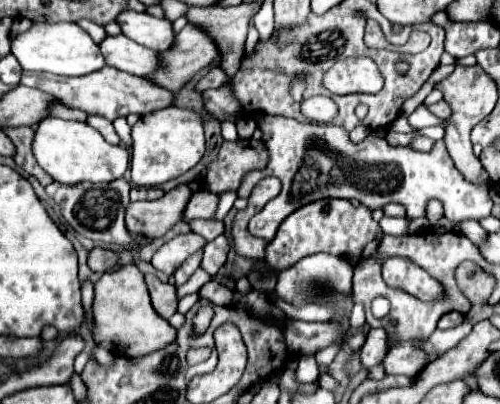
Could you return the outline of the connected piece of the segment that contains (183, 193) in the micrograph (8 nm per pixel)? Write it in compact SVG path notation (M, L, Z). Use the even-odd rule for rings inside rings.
M181 184L158 200L130 202L126 210L128 232L144 236L150 242L162 238L176 222L182 220L190 196L190 188Z

